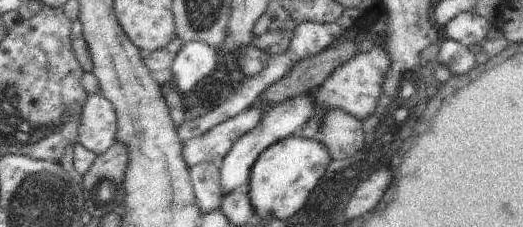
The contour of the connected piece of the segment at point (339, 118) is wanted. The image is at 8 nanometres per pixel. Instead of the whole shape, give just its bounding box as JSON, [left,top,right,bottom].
[317,109,365,160]

